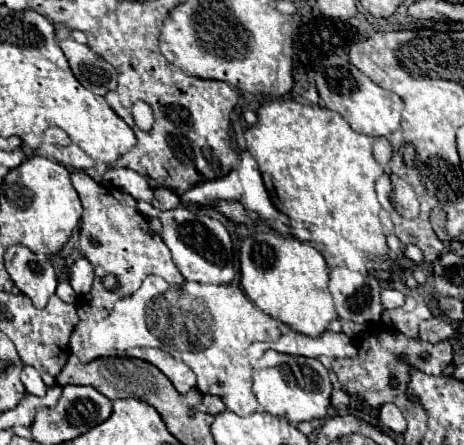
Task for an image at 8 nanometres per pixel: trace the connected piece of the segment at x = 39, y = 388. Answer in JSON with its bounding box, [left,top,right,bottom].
[21,366,47,396]

